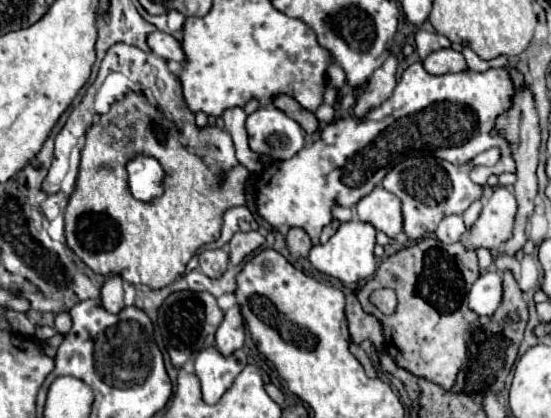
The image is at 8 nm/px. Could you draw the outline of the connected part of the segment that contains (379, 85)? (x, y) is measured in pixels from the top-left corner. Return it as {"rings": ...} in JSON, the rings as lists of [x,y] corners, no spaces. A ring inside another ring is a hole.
{"rings":[[[390,55],[386,59],[386,63],[374,71],[374,75],[368,81],[366,91],[358,97],[358,101],[352,109],[354,117],[358,117],[358,119],[364,117],[368,111],[380,107],[392,95],[392,91],[396,87],[396,65],[398,65],[396,57]]]}

